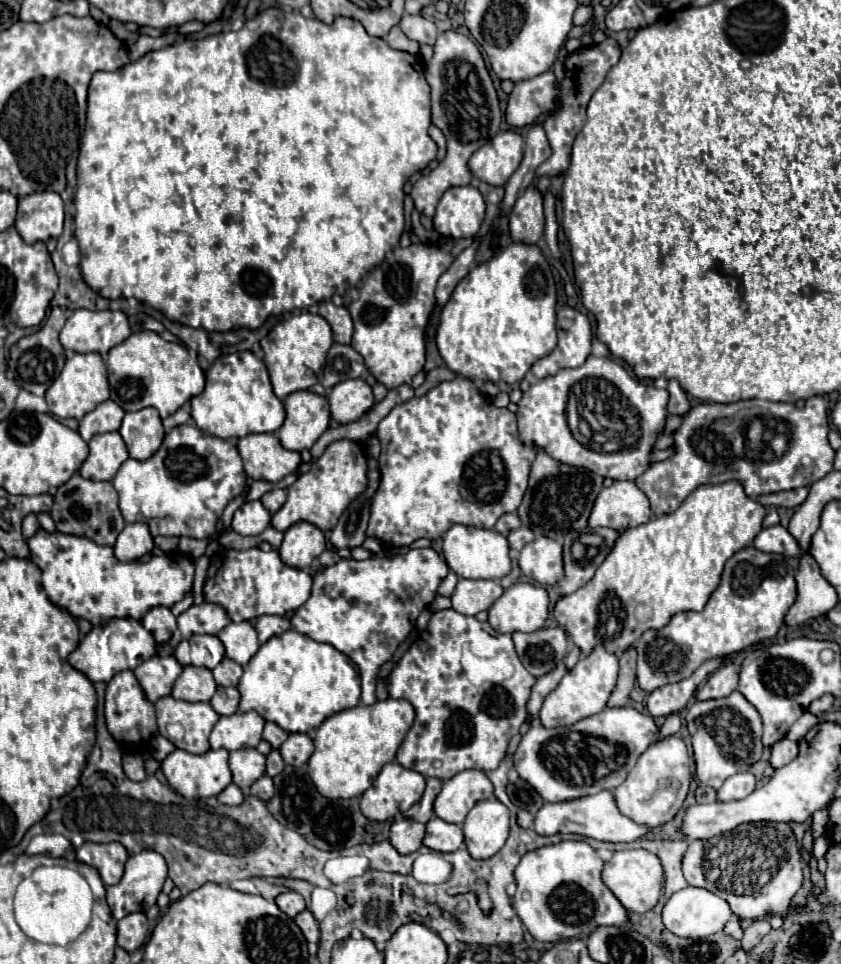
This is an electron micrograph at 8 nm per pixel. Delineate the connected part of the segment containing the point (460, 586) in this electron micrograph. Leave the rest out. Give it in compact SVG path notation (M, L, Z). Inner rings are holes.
M460 578L452 594L452 608L460 614L476 616L482 610L488 610L498 596L502 596L502 586L494 580L464 580Z

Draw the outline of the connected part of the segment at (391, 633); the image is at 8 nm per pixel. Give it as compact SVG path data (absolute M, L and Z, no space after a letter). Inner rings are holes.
M432 548L410 550L394 558L342 560L314 574L312 596L290 618L300 634L332 644L360 670L362 704L376 702L378 668L392 658L398 644L415 626L420 610L434 600L440 580L448 574L444 558Z

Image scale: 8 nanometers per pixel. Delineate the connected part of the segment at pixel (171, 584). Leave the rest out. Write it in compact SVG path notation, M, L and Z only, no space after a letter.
M38 530L36 536L28 540L32 562L42 570L42 586L48 594L48 598L66 608L74 618L86 618L90 624L104 624L108 618L136 618L142 620L142 616L154 608L154 606L174 606L180 602L190 590L194 580L194 562L182 554L158 554L152 556L148 562L118 562L112 548L108 546L96 546L88 538L68 536L68 534L48 534L46 530Z

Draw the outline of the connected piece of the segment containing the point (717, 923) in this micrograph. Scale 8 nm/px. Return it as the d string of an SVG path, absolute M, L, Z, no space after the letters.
M688 886L688 888L672 894L662 910L662 920L664 920L666 930L670 930L676 936L684 936L684 938L692 938L692 940L700 940L700 938L712 936L716 932L722 932L722 928L726 926L726 922L730 918L732 918L732 910L726 904L726 900L722 900L720 896L716 896L712 892L706 892L704 888L694 888L694 886Z

